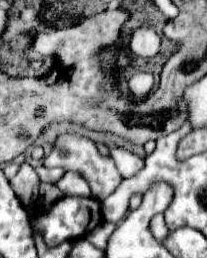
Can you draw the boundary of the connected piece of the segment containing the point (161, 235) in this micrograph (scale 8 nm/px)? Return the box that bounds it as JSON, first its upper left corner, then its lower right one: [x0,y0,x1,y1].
[151,214,169,242]

